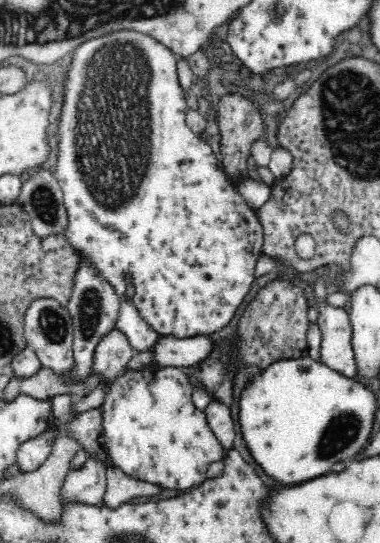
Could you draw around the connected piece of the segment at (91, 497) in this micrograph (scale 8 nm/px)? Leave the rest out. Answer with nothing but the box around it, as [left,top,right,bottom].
[63,462,107,504]

